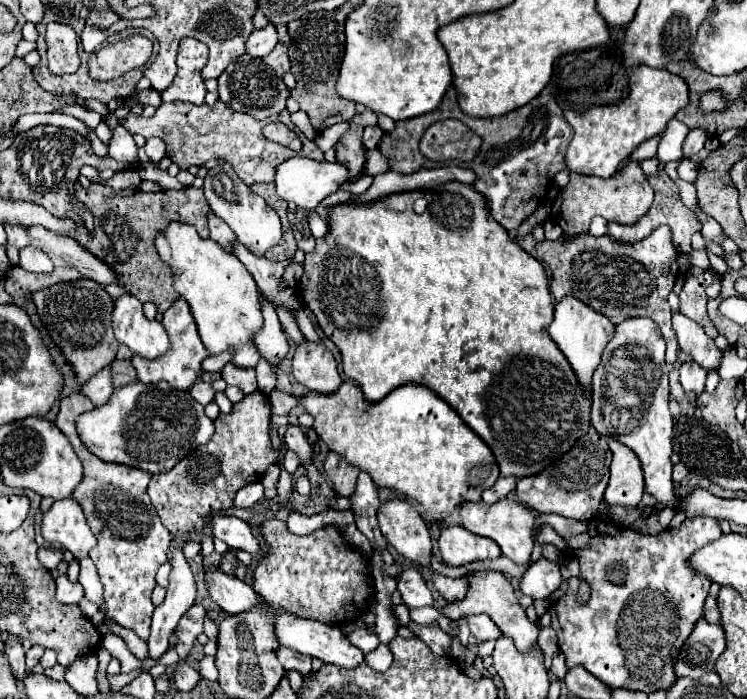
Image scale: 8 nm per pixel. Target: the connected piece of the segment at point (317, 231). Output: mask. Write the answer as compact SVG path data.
M297 208L297 216L307 216L309 218L309 228L311 228L311 235L316 239L325 238L329 232L329 224L325 220L321 220L315 212L301 212Z

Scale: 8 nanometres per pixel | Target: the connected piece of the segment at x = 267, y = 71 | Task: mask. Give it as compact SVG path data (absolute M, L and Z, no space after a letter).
M249 54L235 58L221 72L221 76L217 80L219 80L219 100L225 102L231 110L251 114L257 120L265 120L273 114L279 114L285 108L285 100L289 96L289 90L283 84L283 80L279 80L275 76L275 72L271 72L271 68L267 68L263 58L253 58Z

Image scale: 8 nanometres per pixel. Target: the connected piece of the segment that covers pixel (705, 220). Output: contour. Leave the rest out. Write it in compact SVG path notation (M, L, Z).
M697 206L697 210L695 210L695 214L697 214L697 218L701 220L701 224L703 224L703 228L701 228L701 234L703 234L703 238L707 238L707 240L713 240L713 242L721 242L721 238L723 238L723 228L719 226L719 222L717 220L713 220L711 216L707 216L703 210L701 210L701 206Z

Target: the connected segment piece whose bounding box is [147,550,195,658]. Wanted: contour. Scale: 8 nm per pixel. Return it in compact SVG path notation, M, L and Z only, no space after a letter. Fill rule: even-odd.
M175 550L169 562L173 564L173 570L169 576L167 596L153 612L151 636L147 640L149 658L159 658L167 650L169 636L177 628L179 618L195 604L195 580L183 552Z

